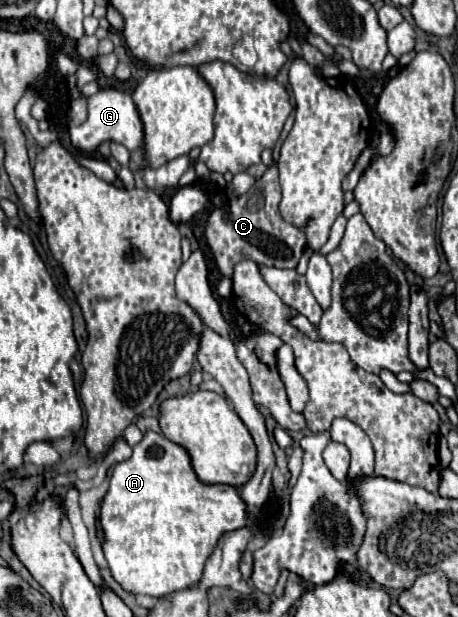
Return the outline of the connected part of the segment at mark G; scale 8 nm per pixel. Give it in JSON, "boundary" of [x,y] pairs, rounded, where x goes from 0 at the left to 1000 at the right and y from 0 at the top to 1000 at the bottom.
{"boundary":[[[227,143],[214,146],[205,156],[192,159],[192,191],[183,194],[183,201],[162,204],[153,211],[153,230],[162,240],[188,246],[188,250],[205,250],[214,243],[218,233],[240,233],[240,230],[258,230],[266,237],[275,237],[284,246],[306,246],[314,243],[314,204],[306,194],[306,185],[288,165],[288,156],[249,143]]]}

